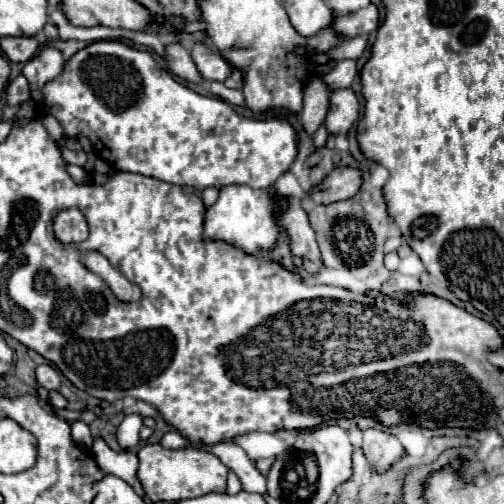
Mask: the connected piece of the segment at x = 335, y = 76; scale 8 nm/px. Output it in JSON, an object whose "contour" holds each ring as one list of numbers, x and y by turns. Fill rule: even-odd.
{"contour":[[342,59,338,65,332,69,332,73,326,73,322,77,324,83,330,85,330,89,340,89,340,87,350,87,354,77,356,77,356,61,354,59]]}

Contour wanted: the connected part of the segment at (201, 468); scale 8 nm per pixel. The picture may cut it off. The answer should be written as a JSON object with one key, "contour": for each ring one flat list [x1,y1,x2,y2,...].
{"contour":[[146,443,138,451,138,479,146,497,154,503,178,503,182,499,200,497,206,493,226,491,226,465,212,453,198,449,164,449,162,445]]}

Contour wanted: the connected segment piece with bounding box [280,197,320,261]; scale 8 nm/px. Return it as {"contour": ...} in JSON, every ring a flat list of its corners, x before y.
{"contour":[[292,197,292,209,288,209,288,213,284,213,284,217,280,217,280,225,284,225,284,229,290,237,292,255,298,255,298,257,310,259,310,261,320,261,320,249,316,243,314,229,310,227,308,215,304,213,300,201,296,201,294,197]]}

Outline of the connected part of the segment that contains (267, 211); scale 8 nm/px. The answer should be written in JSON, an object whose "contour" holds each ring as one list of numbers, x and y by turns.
{"contour":[[228,185,220,189,218,201,208,207,204,217,204,241,226,241,248,255,256,255,258,251,270,251,282,227,276,223,276,217,284,213,288,207,288,197,282,195,276,187,268,189,252,189,248,185]]}

